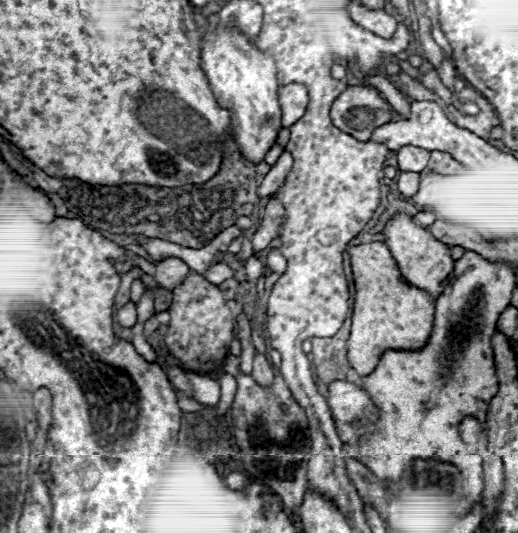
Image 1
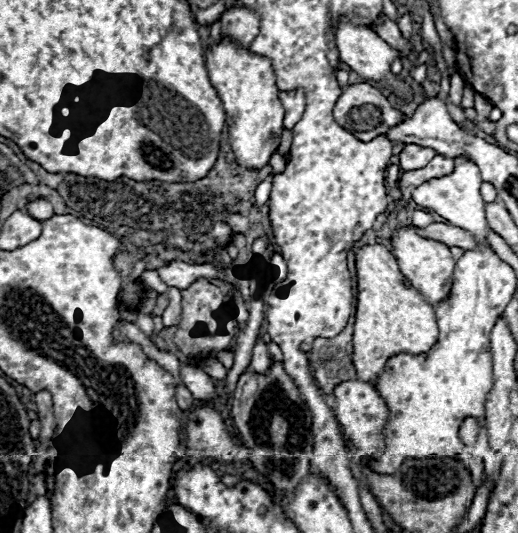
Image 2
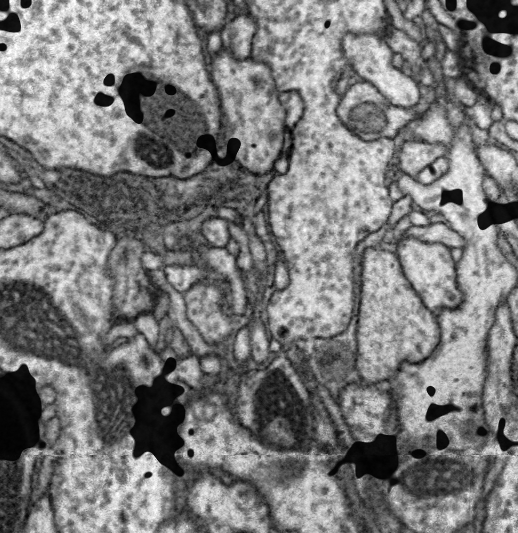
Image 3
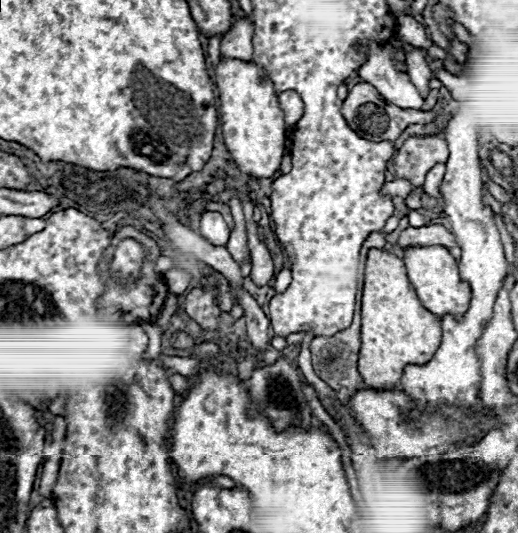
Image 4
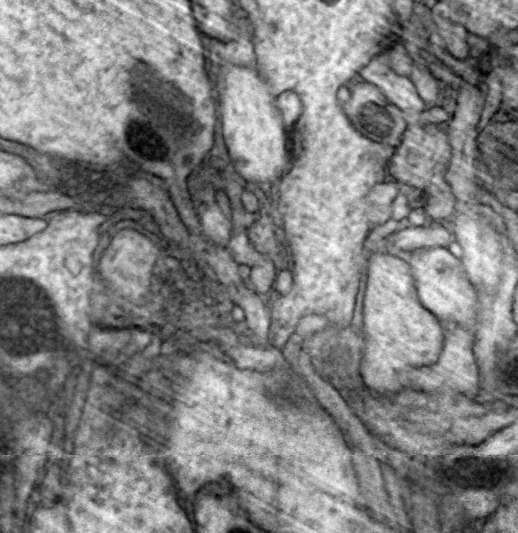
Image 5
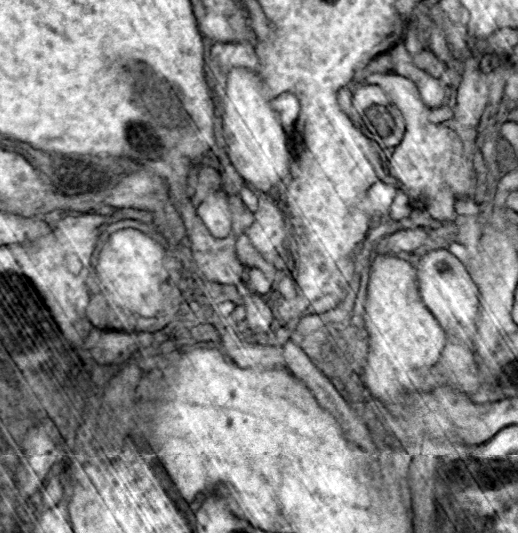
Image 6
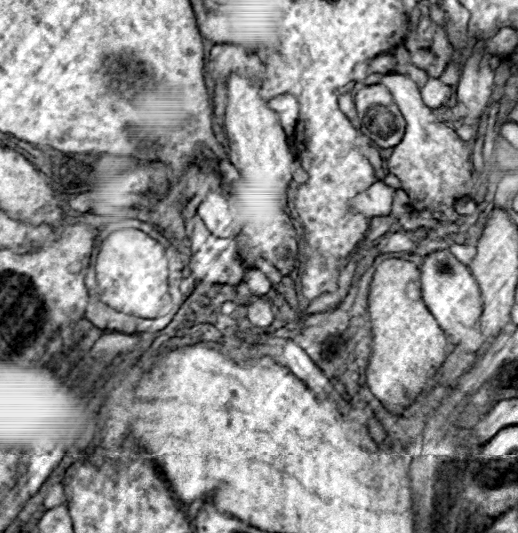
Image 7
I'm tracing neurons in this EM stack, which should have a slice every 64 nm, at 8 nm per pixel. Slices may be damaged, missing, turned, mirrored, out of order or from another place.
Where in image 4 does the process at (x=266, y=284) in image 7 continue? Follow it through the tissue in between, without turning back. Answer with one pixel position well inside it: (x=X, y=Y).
(x=262, y=270)

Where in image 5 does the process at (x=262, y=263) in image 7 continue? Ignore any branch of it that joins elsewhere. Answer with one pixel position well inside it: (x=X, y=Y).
(x=243, y=253)

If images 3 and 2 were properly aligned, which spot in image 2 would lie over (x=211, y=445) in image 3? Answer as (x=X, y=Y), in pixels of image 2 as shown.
(x=211, y=445)

